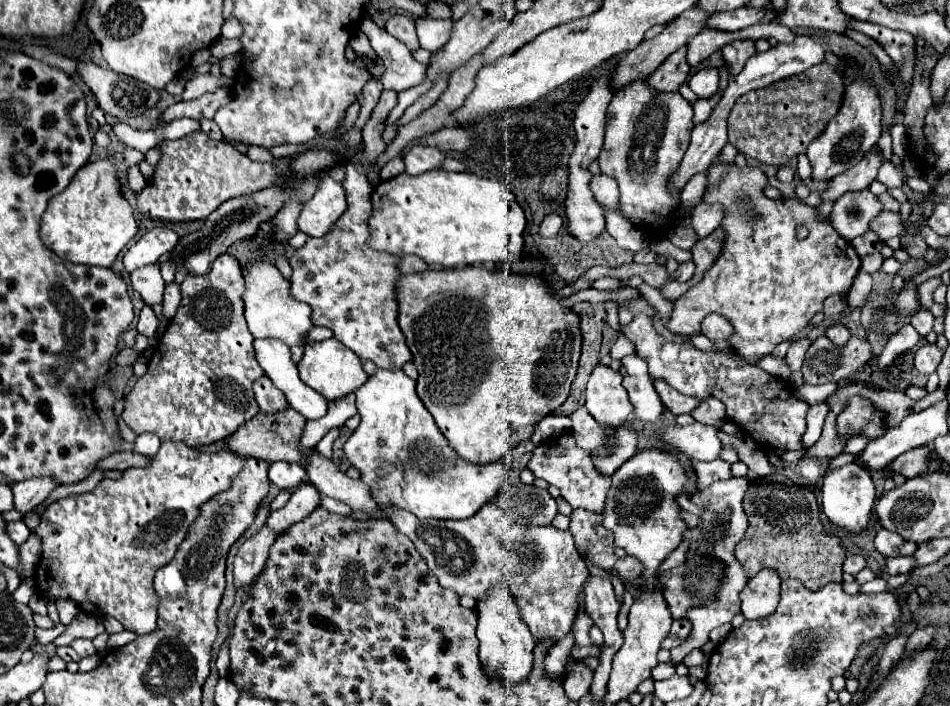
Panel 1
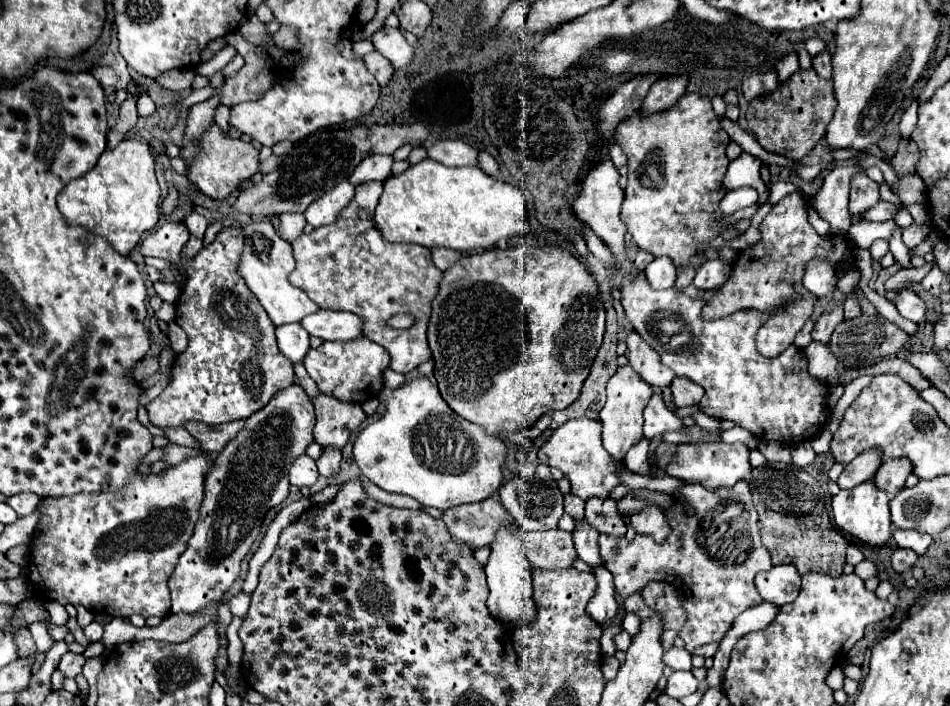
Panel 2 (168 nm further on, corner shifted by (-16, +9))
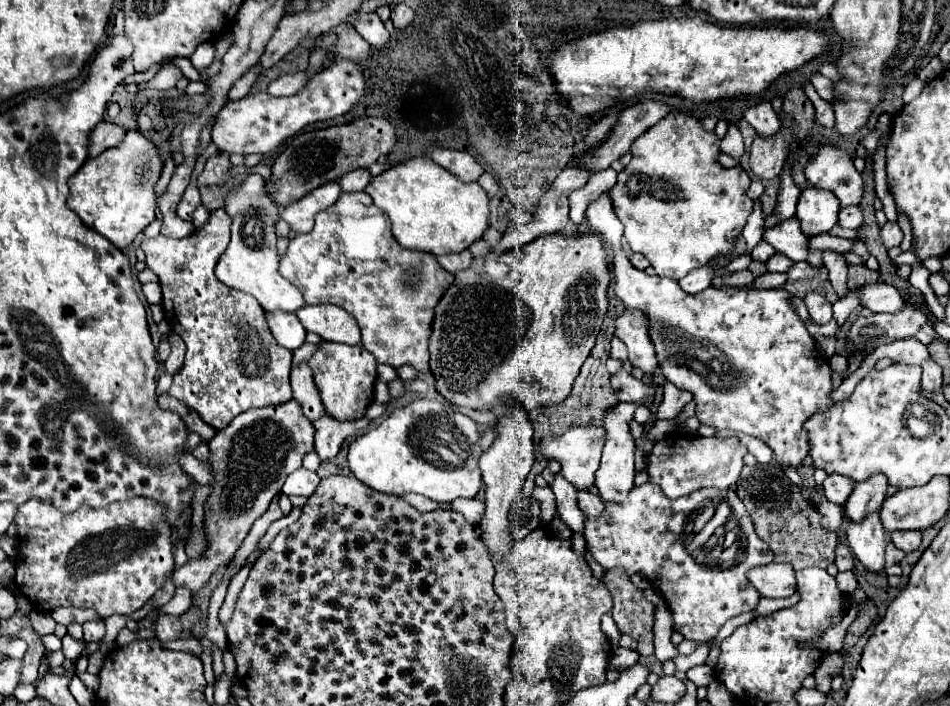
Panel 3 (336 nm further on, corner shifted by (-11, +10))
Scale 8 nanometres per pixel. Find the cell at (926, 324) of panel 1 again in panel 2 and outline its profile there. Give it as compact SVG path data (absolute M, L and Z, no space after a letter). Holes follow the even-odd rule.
M904 288L904 290L894 298L894 306L898 308L900 316L904 316L904 318L908 318L908 320L912 320L912 322L916 322L916 324L922 322L922 320L926 318L926 312L928 312L926 302L924 302L920 296L916 296L914 290L908 290L908 288Z

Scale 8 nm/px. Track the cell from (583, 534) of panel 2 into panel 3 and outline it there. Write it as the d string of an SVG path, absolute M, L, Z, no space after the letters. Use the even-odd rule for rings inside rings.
M561 473L555 475L553 483L549 485L557 499L557 513L571 529L583 529L583 513L577 507L577 489L563 479Z

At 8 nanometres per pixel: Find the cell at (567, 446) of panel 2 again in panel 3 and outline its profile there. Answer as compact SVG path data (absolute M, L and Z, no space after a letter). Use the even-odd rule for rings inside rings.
M571 427L559 439L543 439L541 451L561 463L561 473L569 483L585 491L595 483L603 443L605 431L601 427Z

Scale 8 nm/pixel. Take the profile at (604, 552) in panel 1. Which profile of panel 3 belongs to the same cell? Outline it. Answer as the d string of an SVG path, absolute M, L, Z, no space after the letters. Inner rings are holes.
M579 491L577 503L579 503L579 509L583 511L583 515L587 515L587 517L599 517L603 513L603 507L605 507L601 503L601 499L589 491L583 491L583 493Z

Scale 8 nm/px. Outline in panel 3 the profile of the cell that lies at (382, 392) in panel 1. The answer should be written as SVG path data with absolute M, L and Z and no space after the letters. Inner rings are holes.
M417 399L403 409L395 409L381 425L357 437L349 447L349 469L367 487L405 495L419 493L439 503L451 503L459 497L475 497L481 489L479 471L479 431L475 421L463 413L451 411L445 403Z

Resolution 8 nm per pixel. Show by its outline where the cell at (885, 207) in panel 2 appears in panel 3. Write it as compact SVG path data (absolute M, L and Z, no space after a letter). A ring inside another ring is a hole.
M857 205L851 207L841 207L839 211L839 225L845 229L859 229L859 225L863 223L863 213Z

